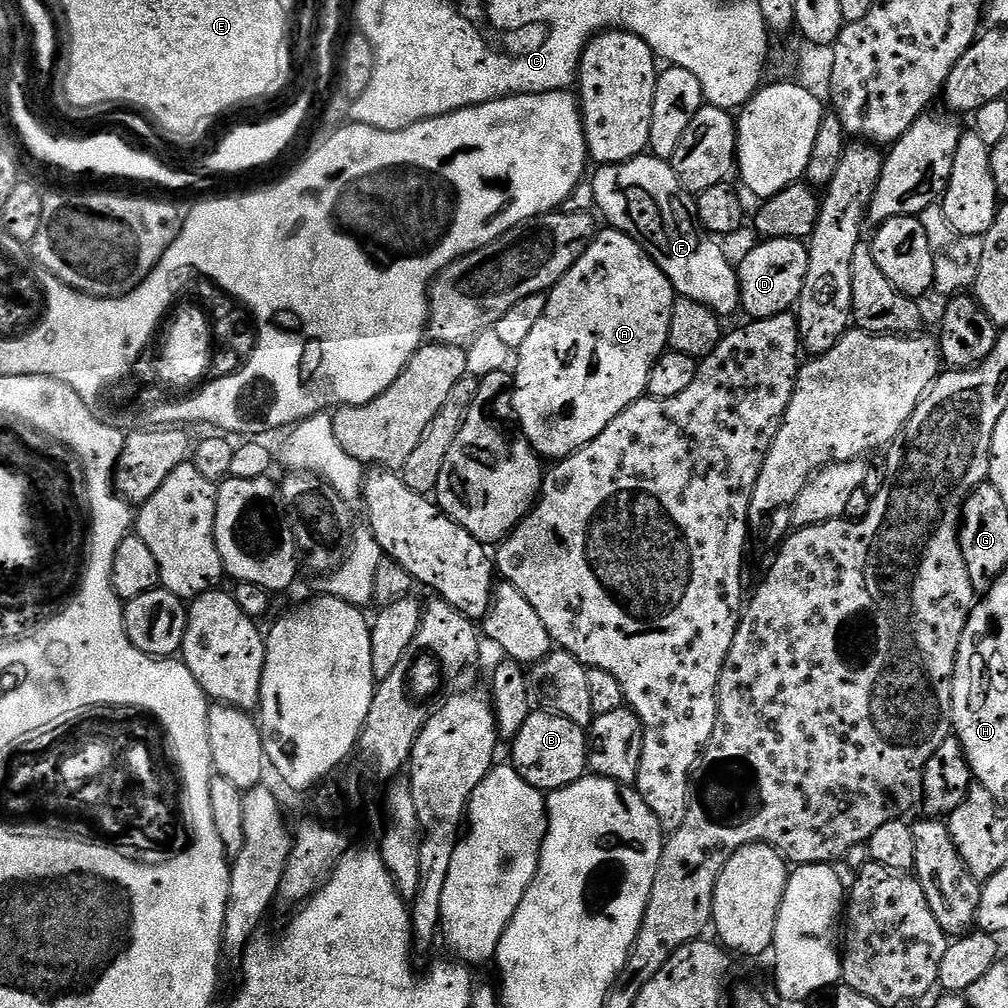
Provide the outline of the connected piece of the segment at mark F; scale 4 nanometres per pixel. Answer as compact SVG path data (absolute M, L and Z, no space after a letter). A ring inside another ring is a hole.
M645 154L635 156L625 164L606 164L595 169L596 177L592 180L592 196L600 207L607 223L617 232L624 232L647 254L656 265L666 274L672 283L672 290L677 297L702 302L709 310L721 318L732 316L741 311L740 307L740 277L737 269L724 257L720 249L721 241L707 233L698 223L694 207L693 193L687 192L667 160L659 160L657 156Z

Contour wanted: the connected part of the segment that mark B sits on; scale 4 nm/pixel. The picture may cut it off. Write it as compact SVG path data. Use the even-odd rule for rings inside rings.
M551 710L532 711L522 730L518 730L515 740L511 741L510 748L510 763L518 775L545 794L578 782L589 771L588 738L585 729L570 722L570 718Z

